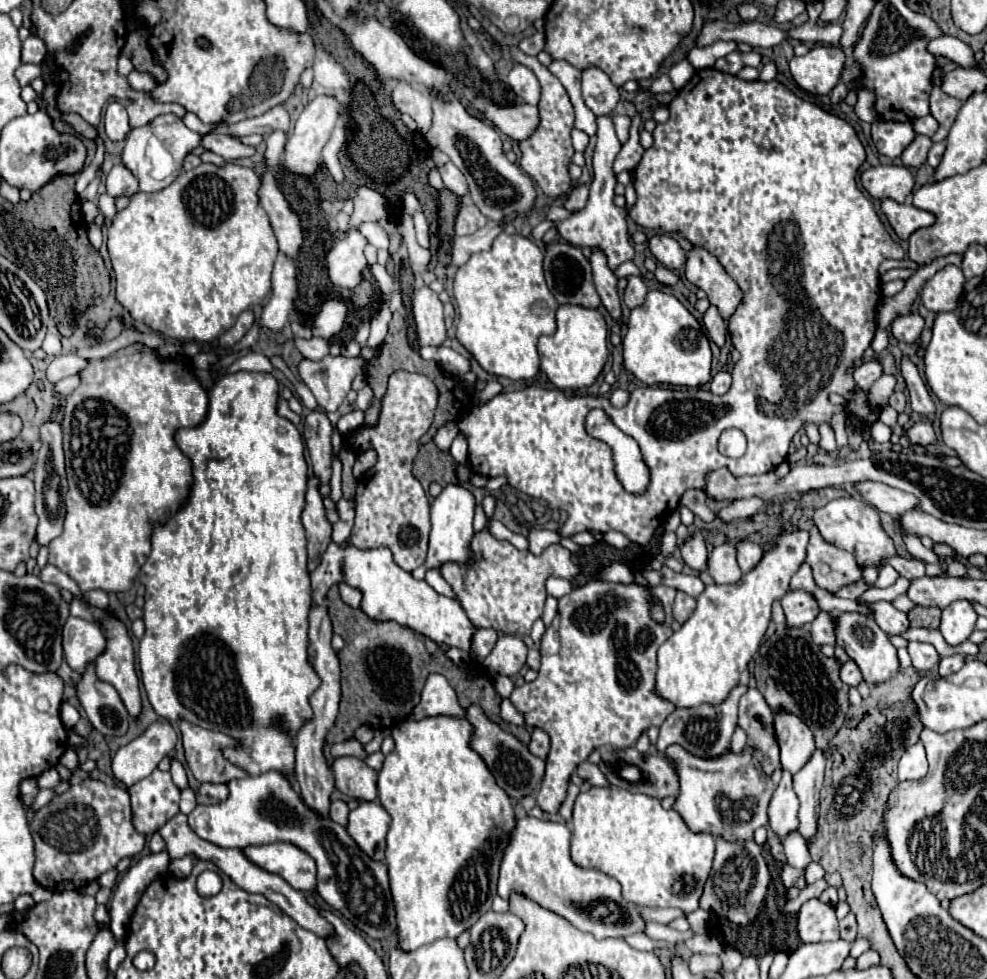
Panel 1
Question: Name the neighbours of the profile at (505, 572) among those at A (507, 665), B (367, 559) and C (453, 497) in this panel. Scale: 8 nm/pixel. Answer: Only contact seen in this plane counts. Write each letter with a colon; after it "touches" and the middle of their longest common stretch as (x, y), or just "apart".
A: touches (511, 634)
B: touches (466, 613)
C: touches (462, 563)

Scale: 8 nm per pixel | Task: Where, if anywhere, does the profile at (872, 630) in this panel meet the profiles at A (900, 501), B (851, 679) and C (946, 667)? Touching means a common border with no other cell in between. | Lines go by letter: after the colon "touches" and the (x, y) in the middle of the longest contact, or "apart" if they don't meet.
A: apart
B: touches (858, 668)
C: apart

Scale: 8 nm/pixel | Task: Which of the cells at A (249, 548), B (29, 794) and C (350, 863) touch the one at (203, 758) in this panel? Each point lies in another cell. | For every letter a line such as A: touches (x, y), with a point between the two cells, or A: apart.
A: touches (223, 748)
B: apart
C: touches (238, 778)

